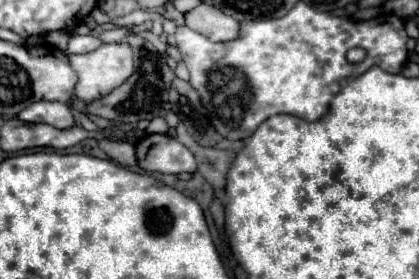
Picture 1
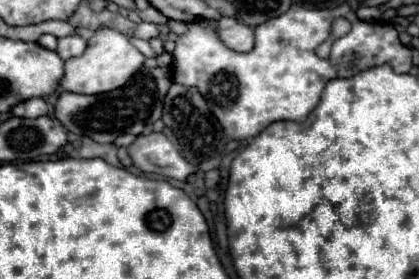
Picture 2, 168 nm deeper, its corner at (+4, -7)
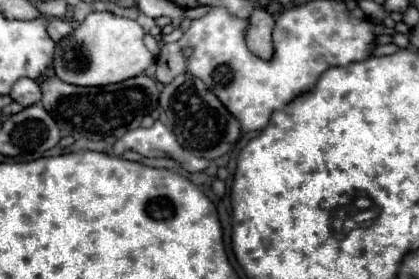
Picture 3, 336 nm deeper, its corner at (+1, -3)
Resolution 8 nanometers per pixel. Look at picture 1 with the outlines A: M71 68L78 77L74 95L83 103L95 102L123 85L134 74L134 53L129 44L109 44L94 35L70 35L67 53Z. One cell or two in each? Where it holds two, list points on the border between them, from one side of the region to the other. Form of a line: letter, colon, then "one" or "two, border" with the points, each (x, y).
A: two, border (103, 43), (91, 51), (68, 55)

